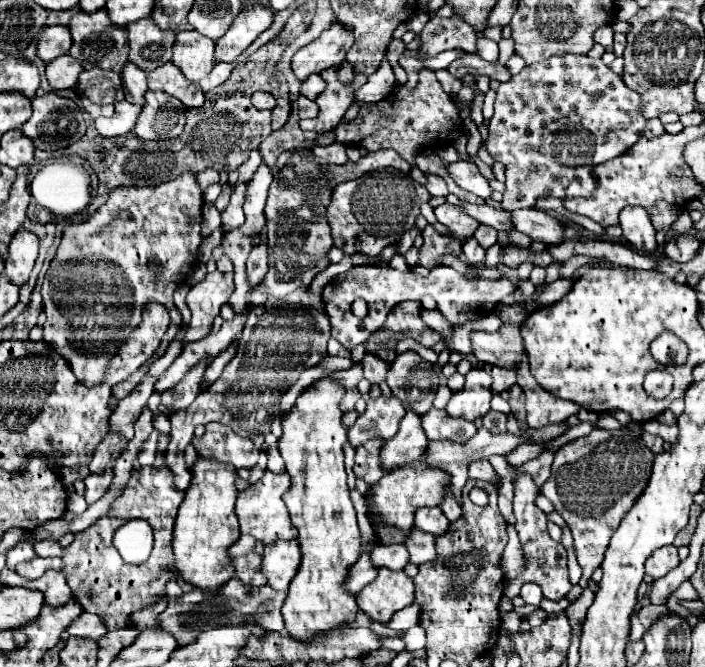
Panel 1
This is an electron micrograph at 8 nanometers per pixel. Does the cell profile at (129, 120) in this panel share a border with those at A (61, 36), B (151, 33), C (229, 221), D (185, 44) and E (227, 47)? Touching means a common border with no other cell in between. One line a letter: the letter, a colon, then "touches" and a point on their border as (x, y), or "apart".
A: apart
B: apart
C: apart
D: apart
E: apart

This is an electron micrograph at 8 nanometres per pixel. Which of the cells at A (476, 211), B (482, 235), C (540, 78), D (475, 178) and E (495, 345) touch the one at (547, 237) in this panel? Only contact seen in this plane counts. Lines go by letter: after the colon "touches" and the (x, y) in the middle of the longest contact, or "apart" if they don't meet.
A: touches (512, 221)
B: apart
C: touches (522, 208)
D: apart
E: apart

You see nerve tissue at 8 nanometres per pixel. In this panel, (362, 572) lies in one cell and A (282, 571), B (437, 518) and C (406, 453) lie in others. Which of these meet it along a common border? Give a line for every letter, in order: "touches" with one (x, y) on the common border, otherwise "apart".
A: apart
B: apart
C: apart

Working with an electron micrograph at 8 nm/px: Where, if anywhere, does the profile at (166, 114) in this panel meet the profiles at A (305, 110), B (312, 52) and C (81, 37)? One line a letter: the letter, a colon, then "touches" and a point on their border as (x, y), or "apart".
A: apart
B: apart
C: apart

